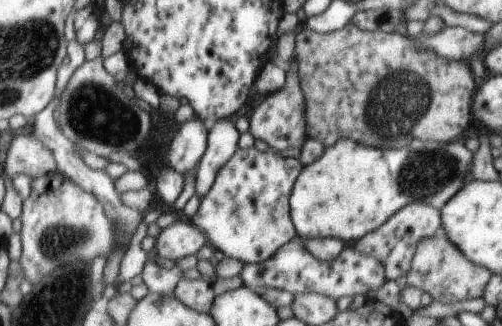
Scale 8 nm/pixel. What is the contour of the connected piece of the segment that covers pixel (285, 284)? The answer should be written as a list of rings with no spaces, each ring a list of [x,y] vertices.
[[[294,237],[279,247],[274,255],[262,263],[244,264],[239,273],[244,287],[254,290],[258,287],[286,290],[293,296],[305,293],[317,293],[336,301],[338,297],[366,294],[370,289],[380,287],[384,279],[384,267],[368,255],[352,251],[350,245],[344,245],[342,251],[331,260],[314,259],[304,247],[301,239]]]

